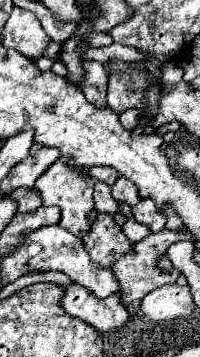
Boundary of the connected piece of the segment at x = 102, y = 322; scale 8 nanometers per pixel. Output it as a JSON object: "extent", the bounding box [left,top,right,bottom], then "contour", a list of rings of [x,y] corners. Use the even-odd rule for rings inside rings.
{"extent":[63,285,129,335],"contour":[[[69,285],[65,289],[63,297],[63,309],[89,323],[99,331],[99,335],[105,333],[115,333],[121,331],[129,323],[129,314],[124,305],[119,301],[119,295],[107,297],[107,299],[97,299],[91,291],[87,291],[81,285]]]}

